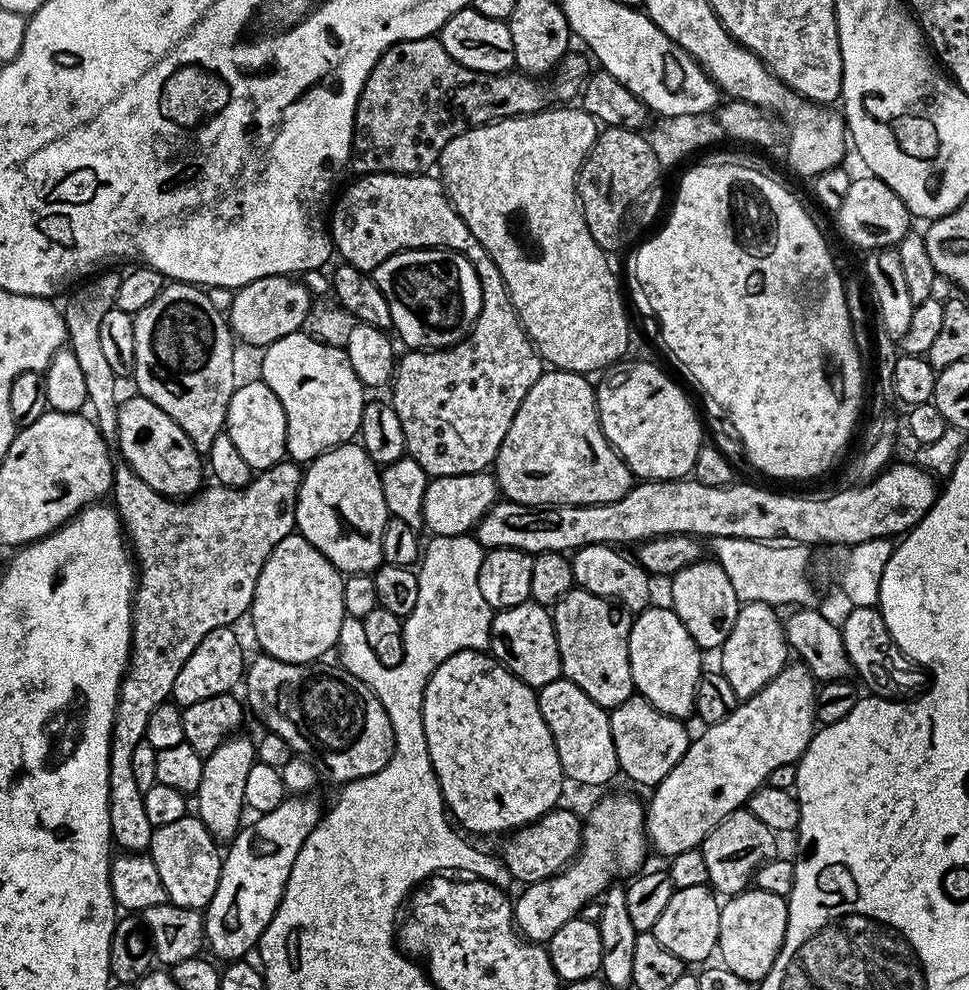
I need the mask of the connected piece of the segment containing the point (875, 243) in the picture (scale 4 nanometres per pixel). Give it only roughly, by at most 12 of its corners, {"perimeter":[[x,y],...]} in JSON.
{"perimeter":[[851,181],[841,234],[863,250],[891,249],[910,213],[886,182]]}

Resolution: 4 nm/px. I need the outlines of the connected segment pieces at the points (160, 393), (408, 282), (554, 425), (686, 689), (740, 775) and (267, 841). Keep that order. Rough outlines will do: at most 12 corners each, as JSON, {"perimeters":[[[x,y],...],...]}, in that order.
{"perimeters":[[[203,287],[132,318],[135,391],[202,454],[225,431],[236,348]],[[412,248],[370,275],[408,350],[452,348],[480,313],[477,265]],[[541,371],[494,461],[514,504],[634,487],[593,381]],[[671,607],[628,635],[635,691],[667,716],[696,706],[702,650]],[[792,662],[651,789],[664,858],[699,848],[818,731]],[[289,795],[232,837],[203,913],[220,962],[259,945],[322,808]]]}

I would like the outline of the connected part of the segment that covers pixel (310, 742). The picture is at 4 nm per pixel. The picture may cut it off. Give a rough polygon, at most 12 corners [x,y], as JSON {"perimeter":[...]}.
{"perimeter":[[263,654],[247,707],[317,777],[390,762],[382,702],[335,663]]}

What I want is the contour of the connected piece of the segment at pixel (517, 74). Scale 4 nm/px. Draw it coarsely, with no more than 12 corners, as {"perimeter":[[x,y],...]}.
{"perimeter":[[436,36],[380,55],[351,171],[424,174],[446,142],[571,105],[583,51],[547,79],[470,70]]}

